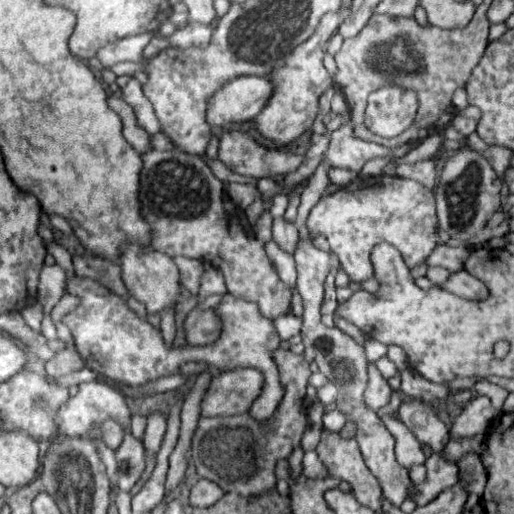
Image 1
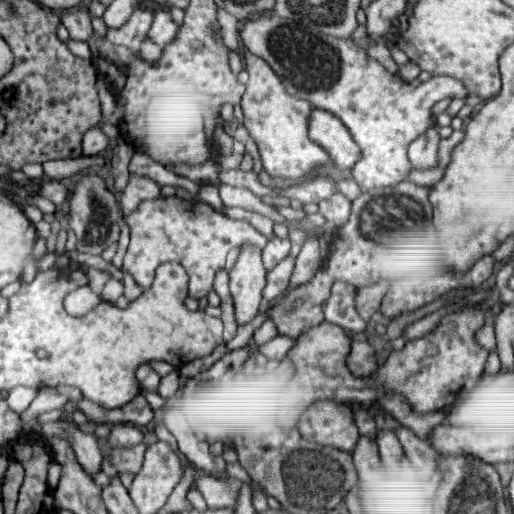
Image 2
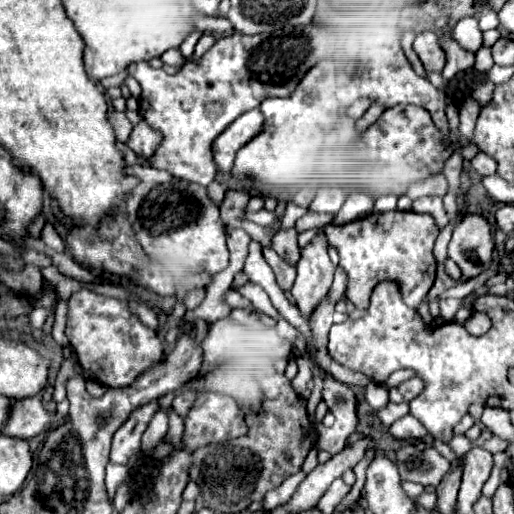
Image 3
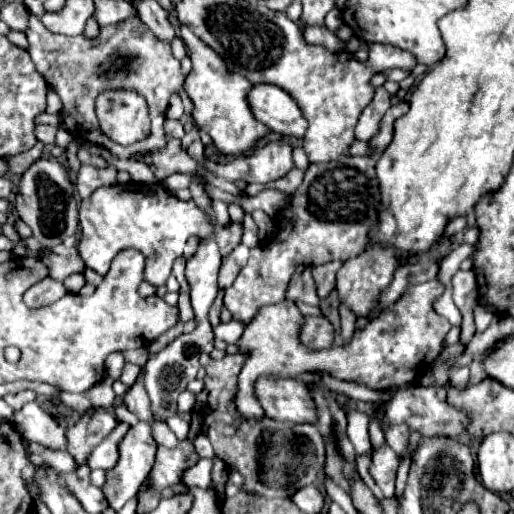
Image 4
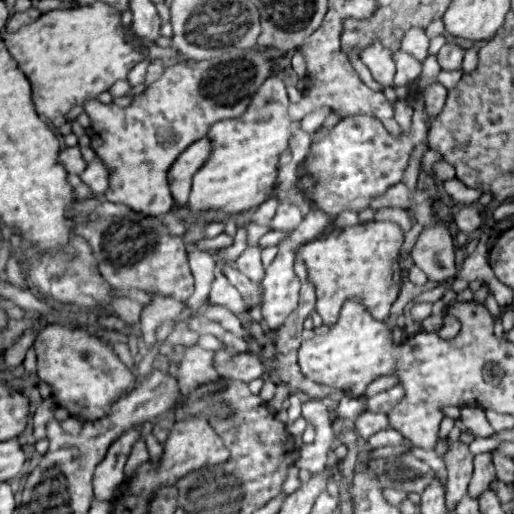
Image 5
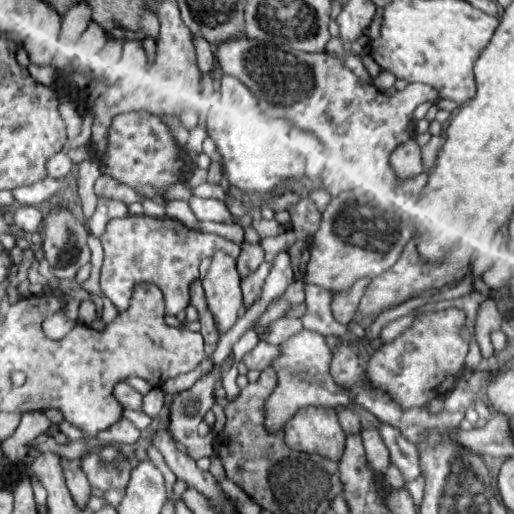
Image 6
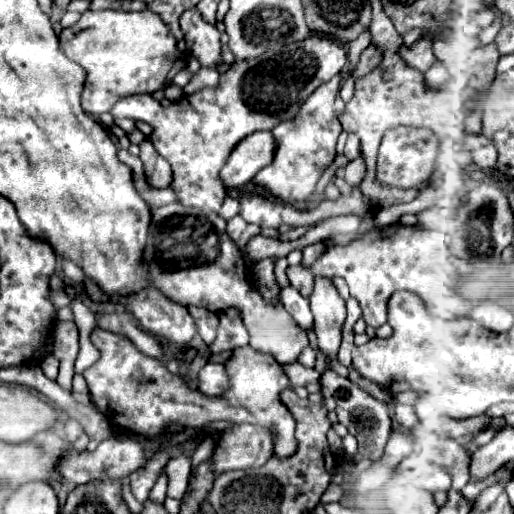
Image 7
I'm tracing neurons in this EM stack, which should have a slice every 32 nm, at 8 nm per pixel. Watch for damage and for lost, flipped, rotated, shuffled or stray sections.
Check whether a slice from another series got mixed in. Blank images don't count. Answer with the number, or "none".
none

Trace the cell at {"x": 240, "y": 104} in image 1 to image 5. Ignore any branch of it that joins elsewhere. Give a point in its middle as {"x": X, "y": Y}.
{"x": 179, "y": 176}

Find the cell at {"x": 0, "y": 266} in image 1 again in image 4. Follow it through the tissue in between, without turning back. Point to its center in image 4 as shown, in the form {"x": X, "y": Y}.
{"x": 512, "y": 273}

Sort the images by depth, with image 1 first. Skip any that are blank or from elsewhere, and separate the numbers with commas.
1, 4, 7, 2, 6, 3, 5

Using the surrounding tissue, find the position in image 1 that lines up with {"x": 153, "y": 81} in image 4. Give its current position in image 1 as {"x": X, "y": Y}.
{"x": 360, "y": 75}

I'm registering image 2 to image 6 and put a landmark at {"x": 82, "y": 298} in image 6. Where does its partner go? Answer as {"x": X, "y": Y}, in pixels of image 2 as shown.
{"x": 107, "y": 276}

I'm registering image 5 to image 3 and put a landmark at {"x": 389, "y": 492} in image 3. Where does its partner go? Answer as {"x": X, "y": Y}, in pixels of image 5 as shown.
{"x": 374, "y": 503}

